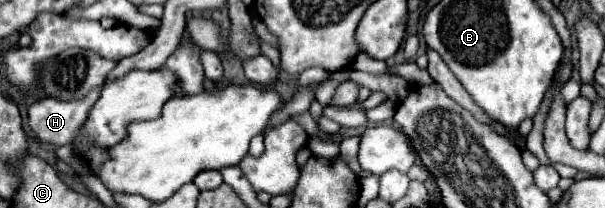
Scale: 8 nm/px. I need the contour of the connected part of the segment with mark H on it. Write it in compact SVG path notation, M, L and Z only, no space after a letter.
M94 89L88 99L80 101L58 101L52 97L40 99L28 109L28 125L36 133L36 137L44 143L62 147L70 145L78 135L82 123L86 121L86 113L92 109L100 95L100 89Z

